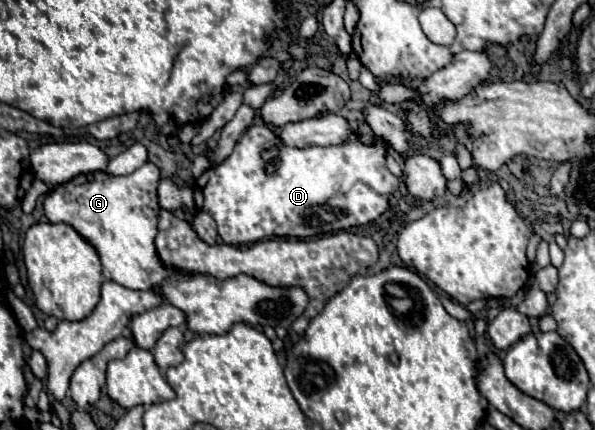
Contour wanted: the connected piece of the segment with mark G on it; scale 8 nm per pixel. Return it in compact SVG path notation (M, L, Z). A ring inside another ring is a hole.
M151 162L127 176L111 176L107 172L79 174L69 182L55 186L43 198L43 212L49 222L71 224L87 242L97 248L105 278L133 290L155 290L173 306L181 308L187 314L187 326L191 332L223 334L229 332L231 324L235 322L261 328L291 328L291 324L303 316L309 300L307 292L303 292L299 286L269 286L253 276L243 274L219 280L213 276L185 274L163 266L153 244L159 216L157 184L159 170Z

